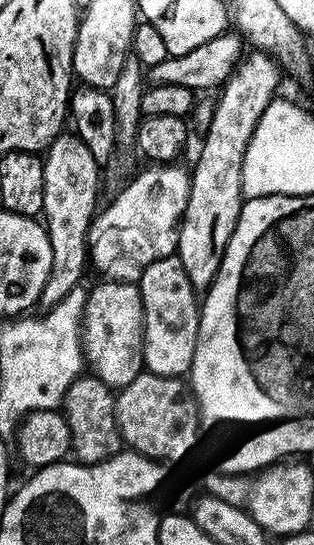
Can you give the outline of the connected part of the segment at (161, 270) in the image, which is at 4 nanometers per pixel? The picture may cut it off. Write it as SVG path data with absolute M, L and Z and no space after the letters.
M160 258L142 271L138 282L144 308L144 368L154 375L184 377L194 363L194 351L200 334L197 290L192 288L180 258Z

